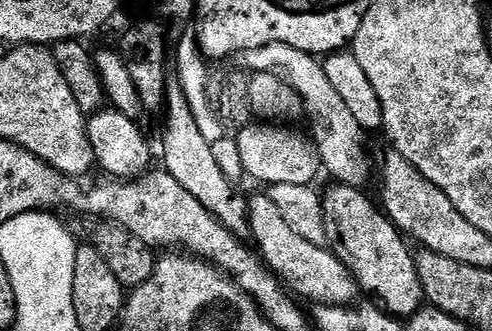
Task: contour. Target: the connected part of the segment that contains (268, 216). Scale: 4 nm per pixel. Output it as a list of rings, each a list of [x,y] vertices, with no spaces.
[[[266,192],[248,200],[247,218],[251,223],[250,236],[253,235],[255,239],[253,243],[263,263],[296,298],[308,297],[309,300],[316,301],[314,304],[319,307],[347,307],[356,300],[355,296],[360,296],[361,290],[355,283],[355,277],[340,263],[330,248],[314,245],[309,243],[309,239],[305,239],[305,235],[297,235],[297,231],[293,231],[293,227],[285,223],[277,203],[273,203],[273,199]]]

